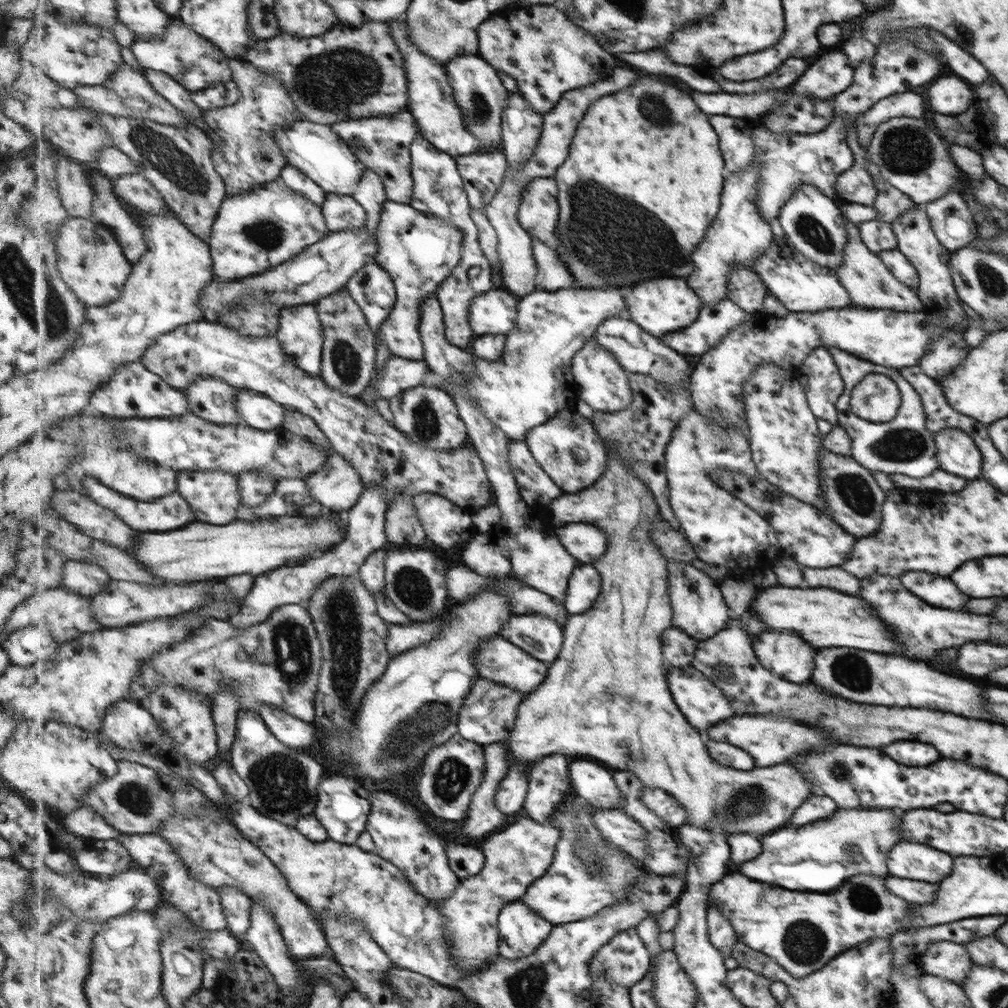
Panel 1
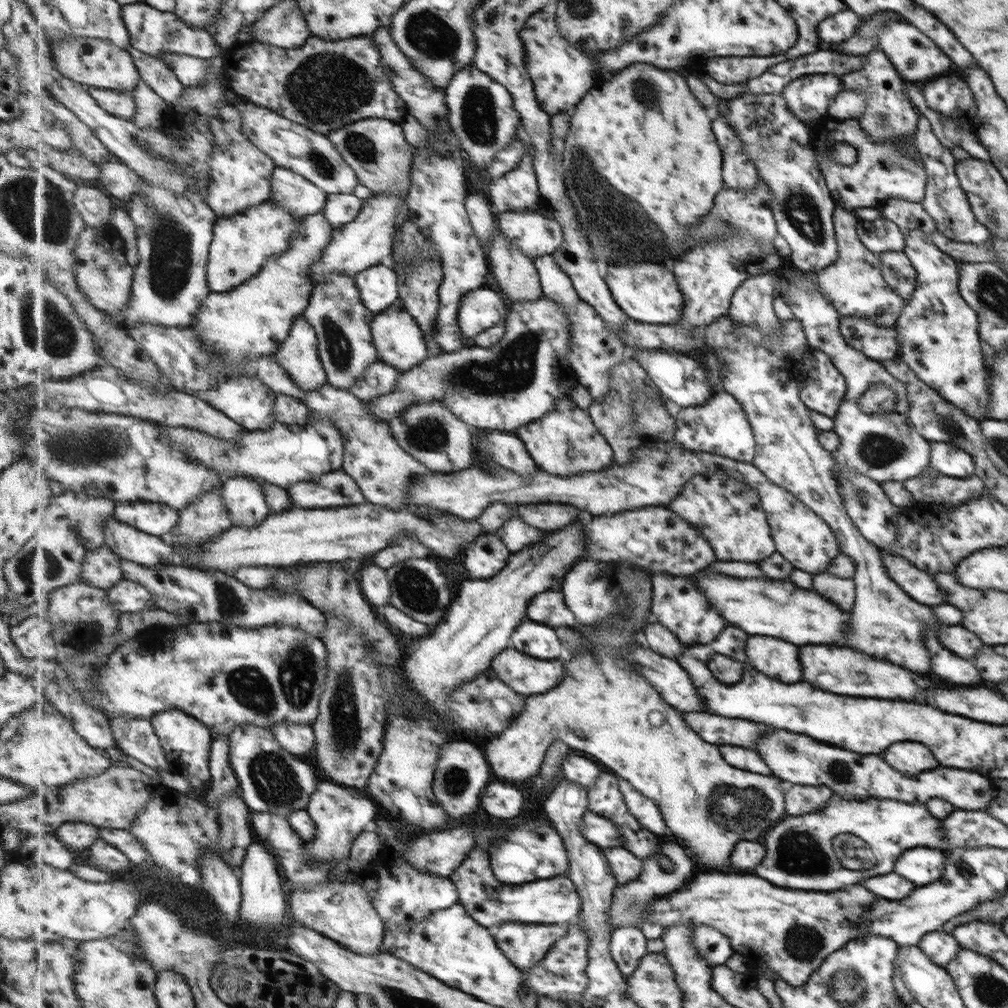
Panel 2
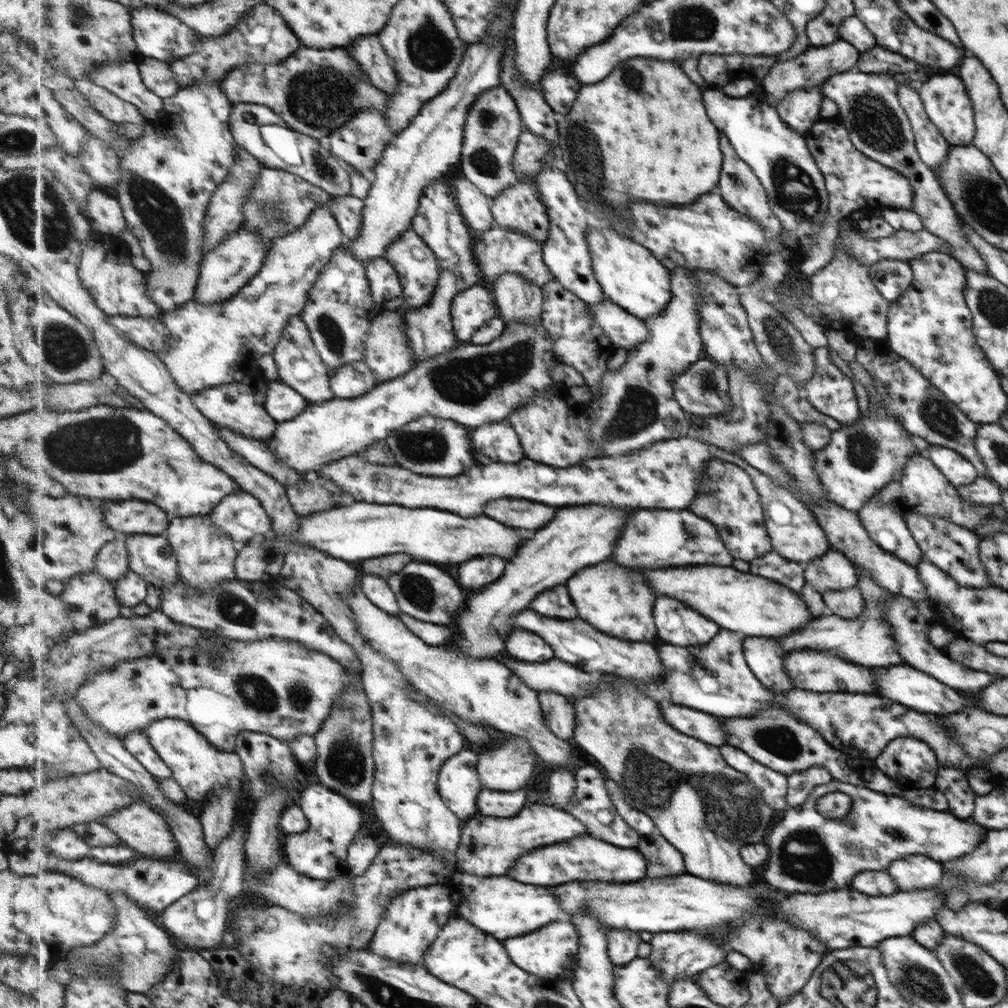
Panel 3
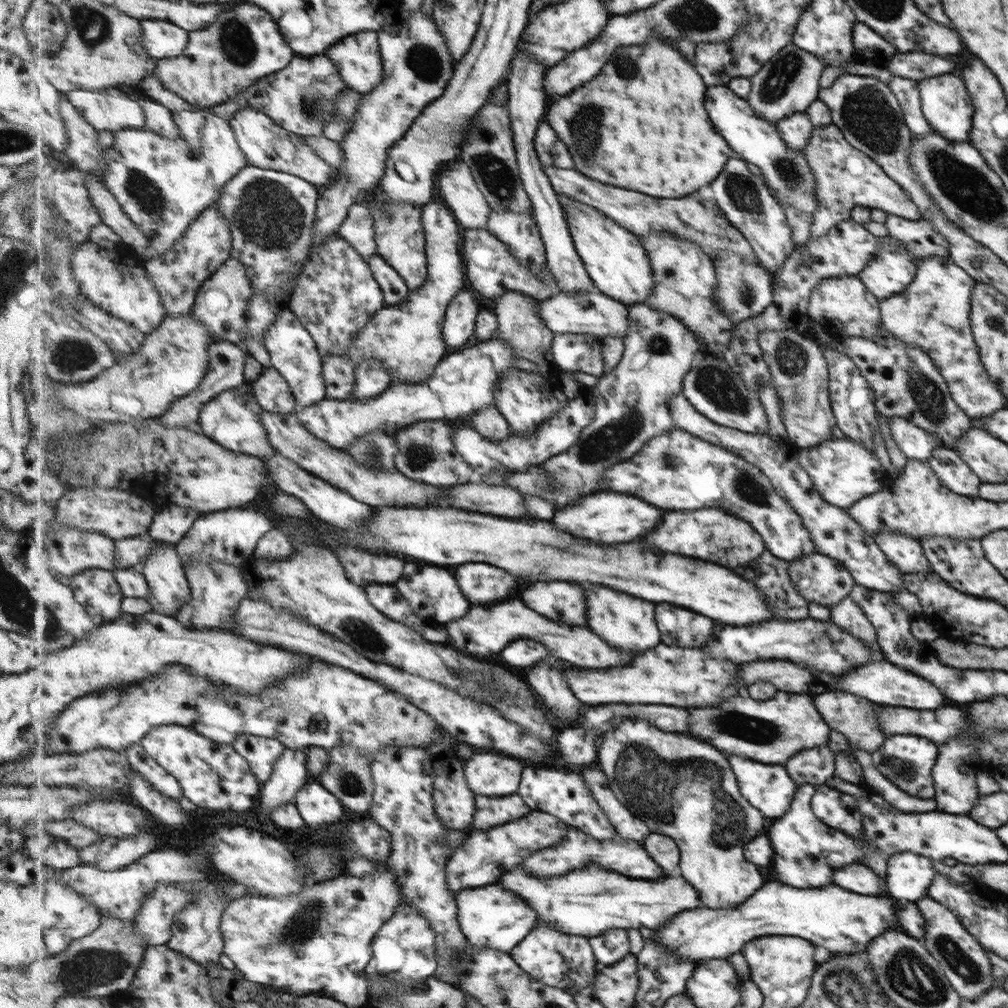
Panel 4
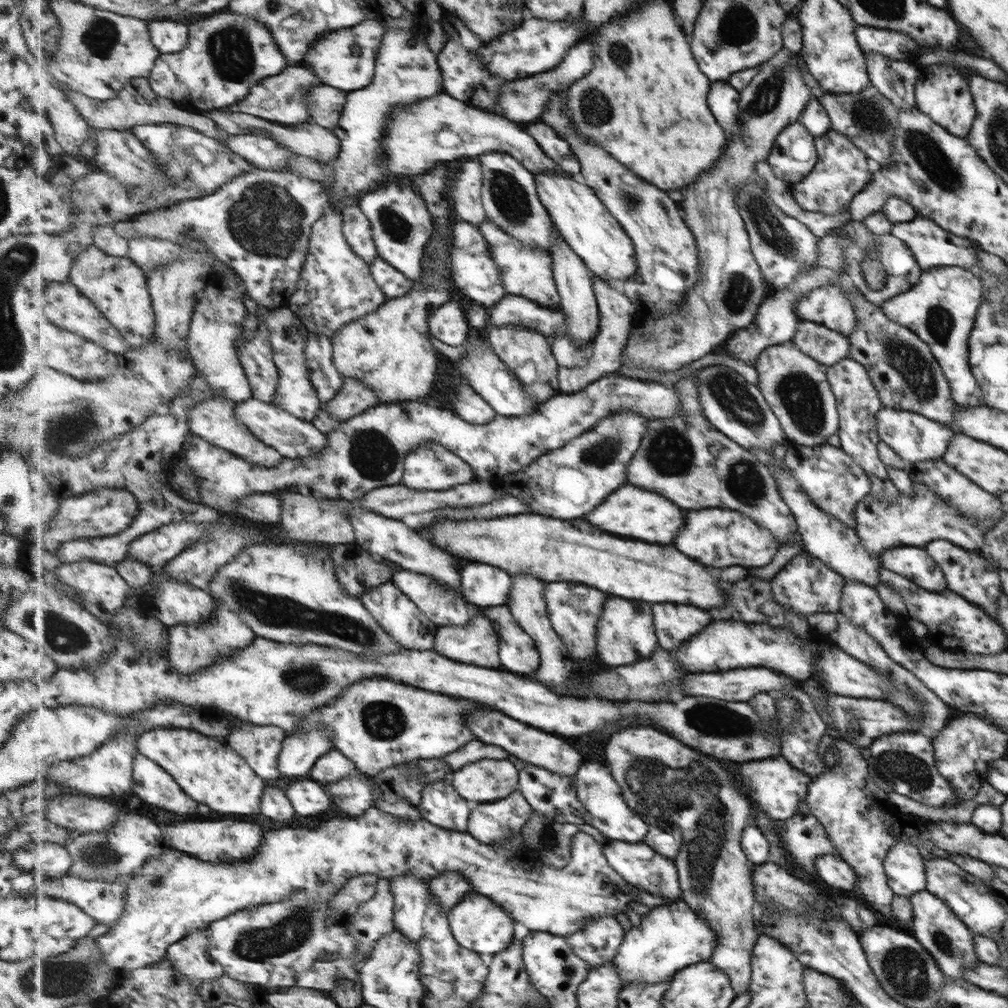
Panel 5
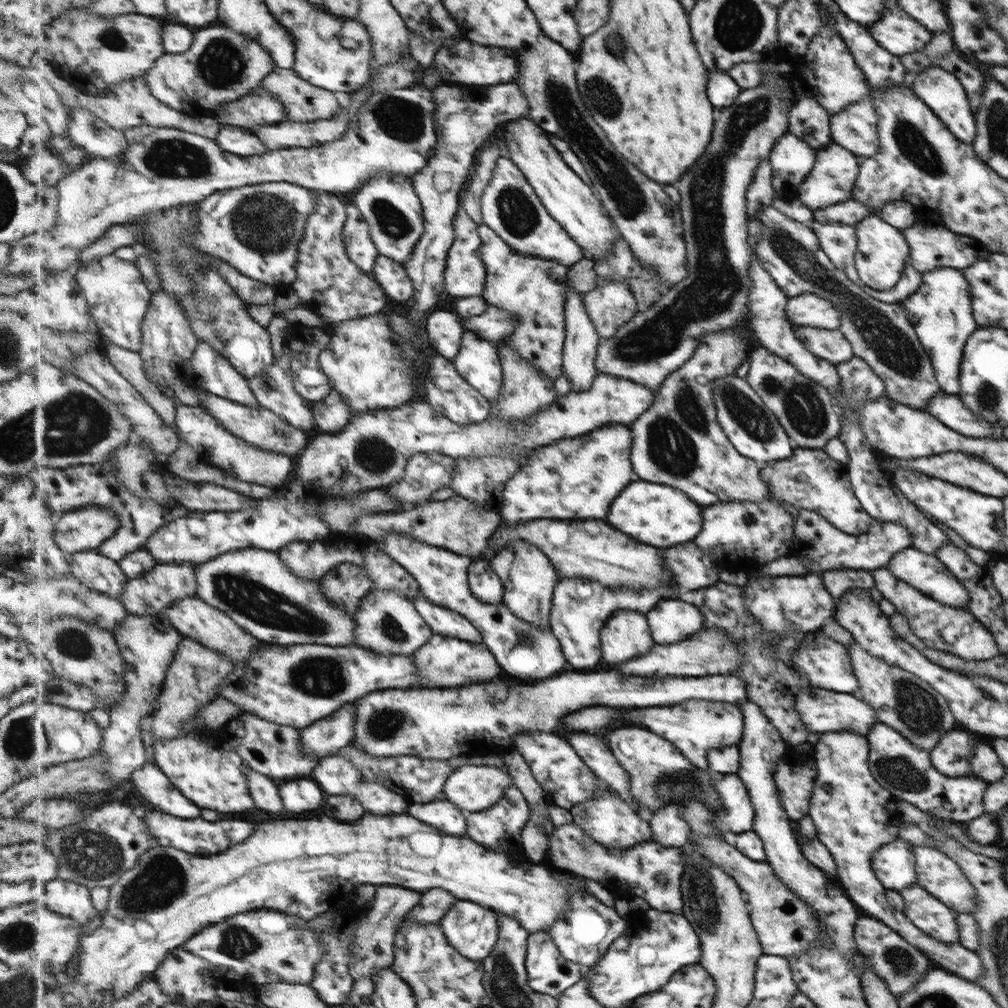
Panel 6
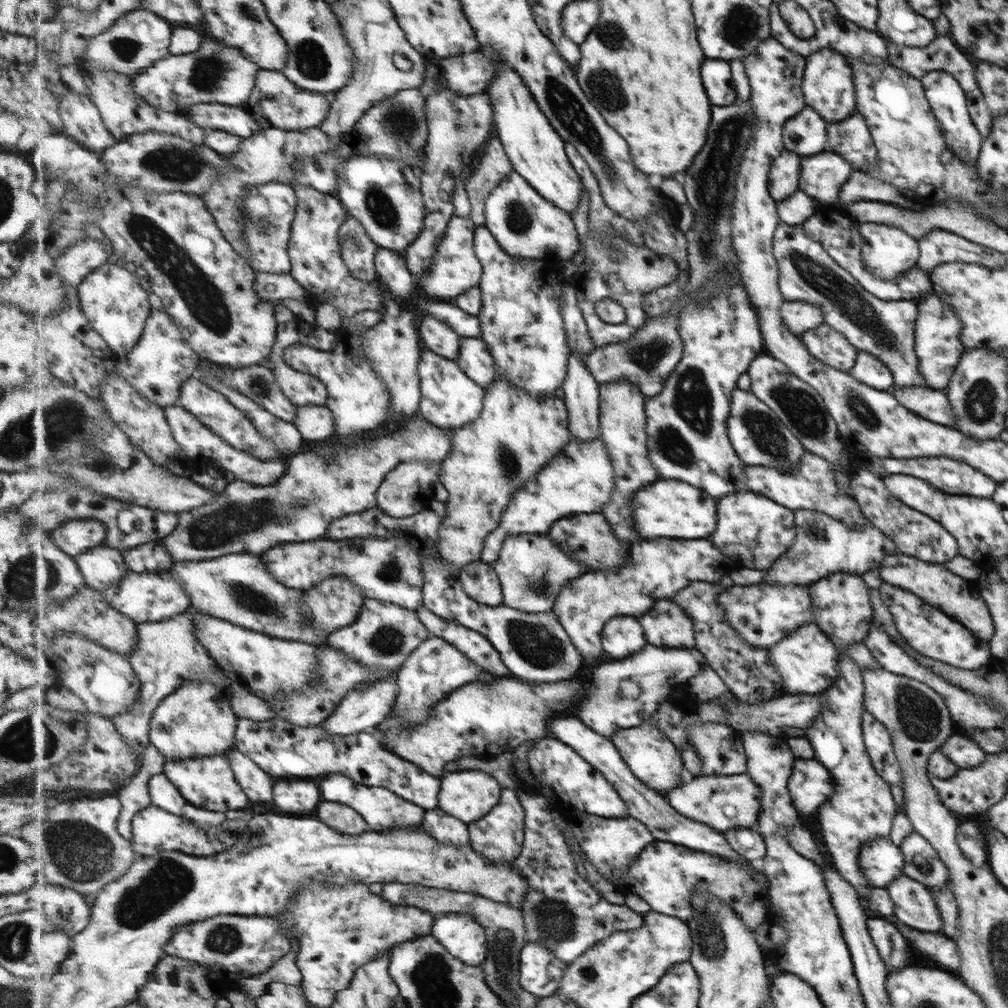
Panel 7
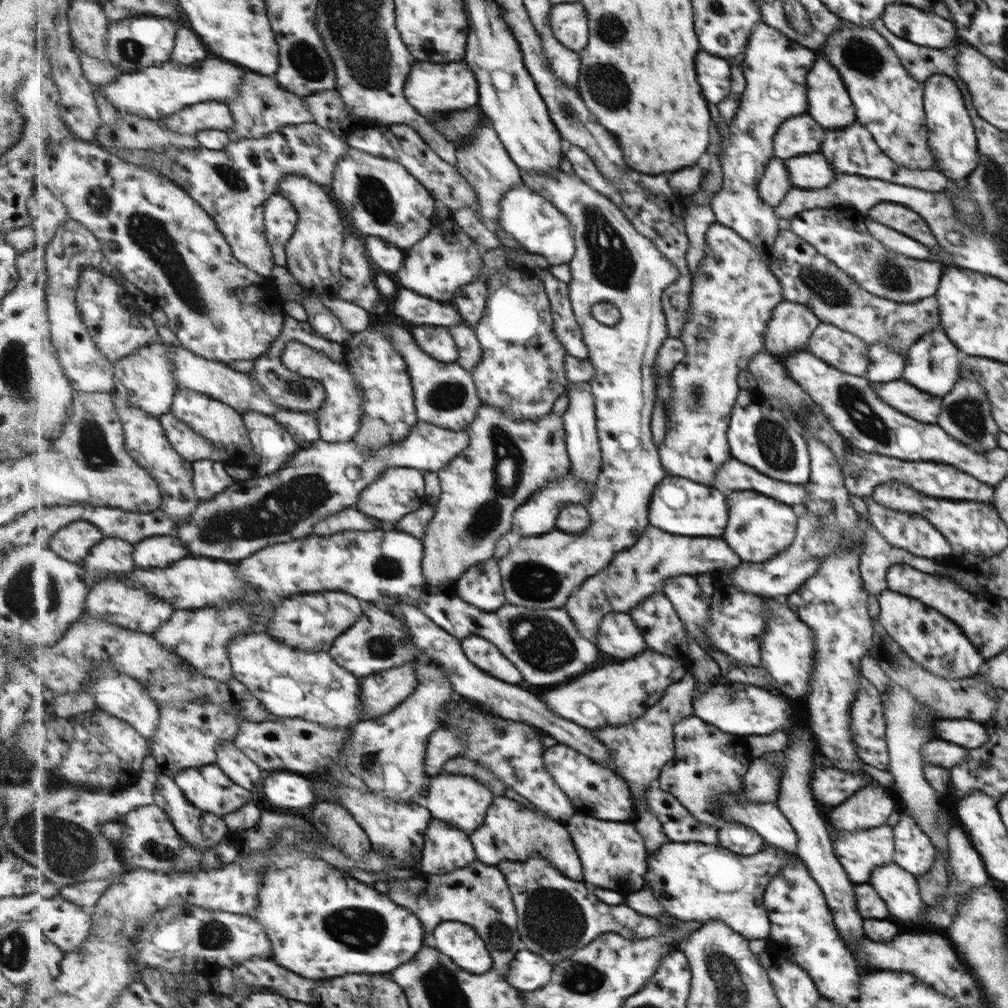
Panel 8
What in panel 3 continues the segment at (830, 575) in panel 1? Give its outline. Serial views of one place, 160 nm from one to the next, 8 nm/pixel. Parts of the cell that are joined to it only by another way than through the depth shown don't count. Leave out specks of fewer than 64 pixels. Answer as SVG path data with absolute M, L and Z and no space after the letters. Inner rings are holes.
M844 588L843 590L826 590L820 593L825 606L832 614L841 618L857 618L863 613L865 602L860 590Z

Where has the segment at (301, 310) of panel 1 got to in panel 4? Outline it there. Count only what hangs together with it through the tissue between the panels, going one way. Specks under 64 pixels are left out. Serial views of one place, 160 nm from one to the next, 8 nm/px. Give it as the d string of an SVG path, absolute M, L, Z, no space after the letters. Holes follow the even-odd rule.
M290 309L283 310L277 320L265 333L264 346L269 352L272 367L287 380L292 393L296 398L296 411L300 412L308 406L317 405L326 399L327 385L323 377L322 354L319 352L318 343L307 330L301 319Z

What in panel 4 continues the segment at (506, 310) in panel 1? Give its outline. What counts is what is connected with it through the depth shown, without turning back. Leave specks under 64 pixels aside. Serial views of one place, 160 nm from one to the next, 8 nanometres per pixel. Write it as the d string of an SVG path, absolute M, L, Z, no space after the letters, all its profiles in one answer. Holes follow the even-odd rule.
M468 289L463 291L451 302L446 312L444 338L449 346L463 348L474 342L478 314L483 311L482 302L477 294Z

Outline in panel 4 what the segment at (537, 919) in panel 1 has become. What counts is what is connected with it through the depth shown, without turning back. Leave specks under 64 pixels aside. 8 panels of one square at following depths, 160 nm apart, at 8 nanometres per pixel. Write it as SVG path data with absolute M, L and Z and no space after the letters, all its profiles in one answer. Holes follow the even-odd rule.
M542 921L510 954L533 978L573 996L577 995L576 990L583 990L592 984L599 968L589 937L565 934Z

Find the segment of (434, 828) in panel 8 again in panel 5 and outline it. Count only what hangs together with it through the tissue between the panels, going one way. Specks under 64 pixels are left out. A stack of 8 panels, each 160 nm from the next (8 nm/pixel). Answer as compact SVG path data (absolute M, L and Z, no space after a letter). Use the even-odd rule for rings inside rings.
M450 779L428 784L422 798L425 820L447 830L468 832L474 804L458 793Z

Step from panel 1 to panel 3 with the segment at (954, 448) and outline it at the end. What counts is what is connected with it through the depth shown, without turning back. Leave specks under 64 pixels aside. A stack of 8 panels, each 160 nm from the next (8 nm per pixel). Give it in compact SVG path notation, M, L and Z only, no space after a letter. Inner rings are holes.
M929 443L927 459L938 467L951 486L955 488L970 484L978 477L978 471L968 459L946 446Z

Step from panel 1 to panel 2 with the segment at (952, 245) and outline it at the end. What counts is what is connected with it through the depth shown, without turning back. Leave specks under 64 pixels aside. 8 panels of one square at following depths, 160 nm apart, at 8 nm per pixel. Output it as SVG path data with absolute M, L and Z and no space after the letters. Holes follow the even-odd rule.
M921 113L917 118L914 147L915 150L918 150L922 165L926 169L926 190L921 205L923 210L934 219L935 231L951 242L985 245L990 238L989 232L975 220L971 212L970 204L967 202L954 173L953 155L949 149L937 141L929 122Z

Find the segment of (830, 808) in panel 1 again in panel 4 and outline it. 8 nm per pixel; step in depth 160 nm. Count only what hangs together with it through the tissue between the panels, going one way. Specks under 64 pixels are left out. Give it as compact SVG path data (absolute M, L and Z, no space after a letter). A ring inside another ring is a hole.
M828 746L803 750L784 764L795 786L812 785L814 788L834 777L834 754Z

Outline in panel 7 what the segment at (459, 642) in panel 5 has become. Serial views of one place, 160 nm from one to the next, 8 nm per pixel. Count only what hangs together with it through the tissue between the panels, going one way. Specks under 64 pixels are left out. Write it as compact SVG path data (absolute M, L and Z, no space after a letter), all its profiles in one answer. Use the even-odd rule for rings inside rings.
M431 636L403 663L397 670L400 691L397 698L398 714L407 725L417 727L429 721L429 712L450 695L469 683L477 682L479 675L484 673L482 666L473 662L457 646L453 646L447 639Z

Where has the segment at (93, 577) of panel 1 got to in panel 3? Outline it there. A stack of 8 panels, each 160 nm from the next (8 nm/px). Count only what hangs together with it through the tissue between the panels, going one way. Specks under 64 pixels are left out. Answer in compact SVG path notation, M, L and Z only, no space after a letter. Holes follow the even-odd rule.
M121 536L108 542L96 556L96 568L99 574L116 582L129 572L130 552Z

